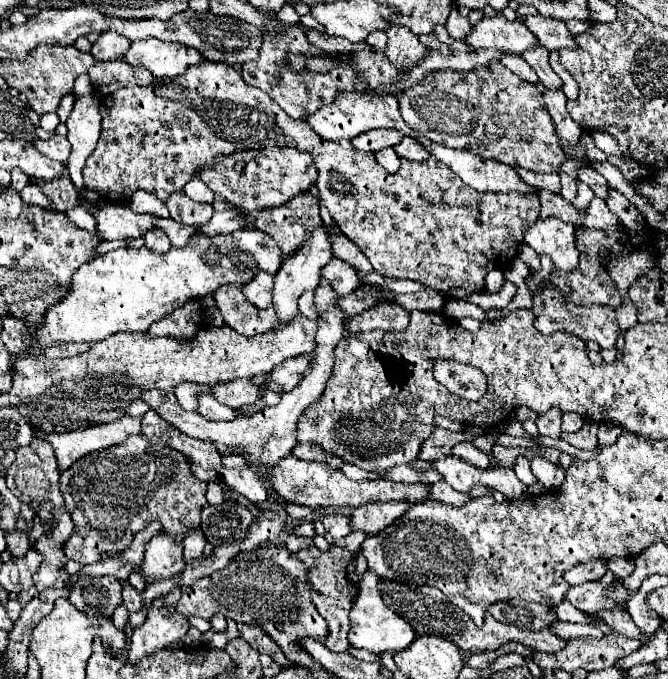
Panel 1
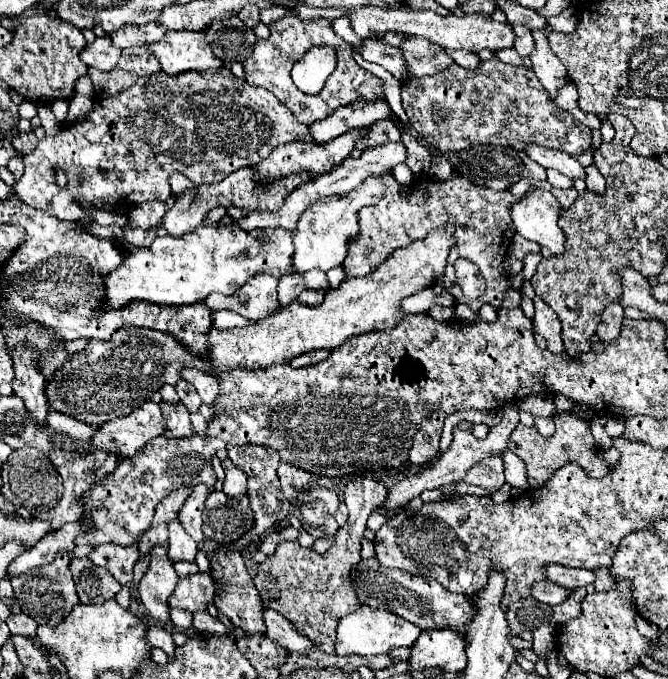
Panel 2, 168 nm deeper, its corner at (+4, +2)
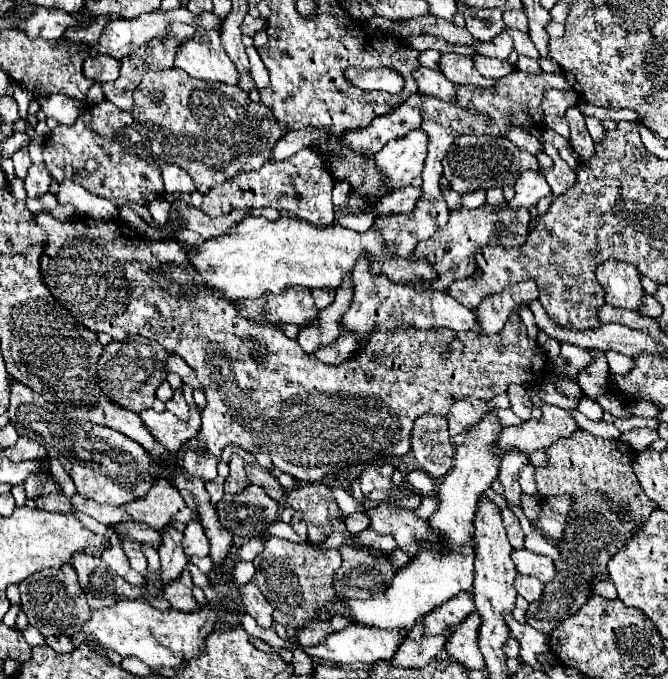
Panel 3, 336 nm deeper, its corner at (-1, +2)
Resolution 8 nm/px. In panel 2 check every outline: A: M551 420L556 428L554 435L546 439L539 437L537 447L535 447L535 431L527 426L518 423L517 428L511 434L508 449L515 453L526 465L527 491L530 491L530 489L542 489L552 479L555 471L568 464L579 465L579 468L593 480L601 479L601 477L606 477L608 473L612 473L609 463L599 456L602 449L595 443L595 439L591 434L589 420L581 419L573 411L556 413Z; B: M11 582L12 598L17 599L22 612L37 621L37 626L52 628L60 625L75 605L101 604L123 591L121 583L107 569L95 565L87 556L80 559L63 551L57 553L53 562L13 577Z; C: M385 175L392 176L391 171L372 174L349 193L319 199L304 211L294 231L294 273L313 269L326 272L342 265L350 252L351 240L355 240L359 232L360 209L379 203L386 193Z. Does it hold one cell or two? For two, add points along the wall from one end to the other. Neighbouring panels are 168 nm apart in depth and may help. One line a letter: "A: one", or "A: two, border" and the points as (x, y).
A: one
B: two, border (70, 556), (68, 566), (80, 603)
C: one

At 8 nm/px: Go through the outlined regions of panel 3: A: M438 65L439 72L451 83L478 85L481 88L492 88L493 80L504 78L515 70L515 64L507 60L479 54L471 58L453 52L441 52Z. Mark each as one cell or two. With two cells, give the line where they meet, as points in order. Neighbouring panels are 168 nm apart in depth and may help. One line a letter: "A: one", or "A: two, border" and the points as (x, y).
A: two, border (471, 58), (476, 70), (492, 80)

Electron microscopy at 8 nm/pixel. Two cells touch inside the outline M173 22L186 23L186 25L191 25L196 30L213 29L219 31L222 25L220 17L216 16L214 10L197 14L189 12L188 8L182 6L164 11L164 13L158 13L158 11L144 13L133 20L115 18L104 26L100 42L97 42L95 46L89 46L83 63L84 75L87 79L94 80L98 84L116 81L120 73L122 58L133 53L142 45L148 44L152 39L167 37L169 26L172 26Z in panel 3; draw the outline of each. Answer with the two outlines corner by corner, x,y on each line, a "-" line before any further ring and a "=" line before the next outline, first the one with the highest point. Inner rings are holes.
182,6
177,9
164,11
164,13
151,11
151,13
144,13
133,20
115,18
113,21
107,22
107,25
104,26
102,36
100,36
100,42
97,42
95,46
89,46
87,55
112,56
114,59
122,60
122,58
133,53
142,45
148,44
152,39
167,37
169,26
172,26
173,22
186,23
186,25
191,25
196,30
213,29
219,31
222,25
220,17
216,16
214,10
197,14
189,12
188,8
=
86,55
83,63
83,73
89,80
94,80
98,84
116,81
119,76
121,60
112,56

